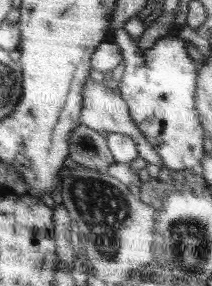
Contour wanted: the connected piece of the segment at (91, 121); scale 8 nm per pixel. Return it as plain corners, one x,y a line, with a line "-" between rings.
87,77
82,90
82,109
79,117
80,123
87,126
87,128
96,130
97,132
107,134
109,132
117,132
124,135
129,135
137,146
137,156
144,158
149,164
159,165
161,168
165,167
157,152
149,145
149,142
142,137
141,131
130,117
128,106
121,98
121,95
114,92
107,87
105,82
96,82
91,77

